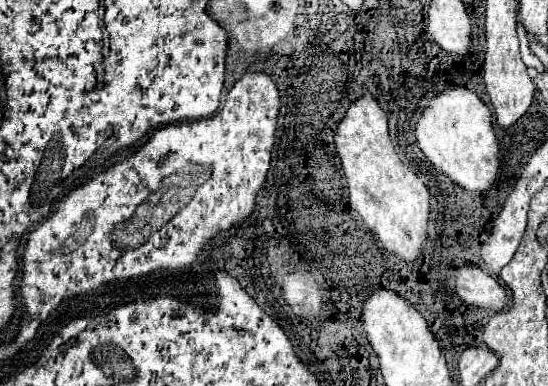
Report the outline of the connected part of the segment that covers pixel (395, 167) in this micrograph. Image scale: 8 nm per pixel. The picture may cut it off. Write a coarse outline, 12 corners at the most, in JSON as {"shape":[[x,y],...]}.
{"shape":[[372,95],[334,145],[358,211],[406,263],[426,241],[430,193],[396,155]]}

